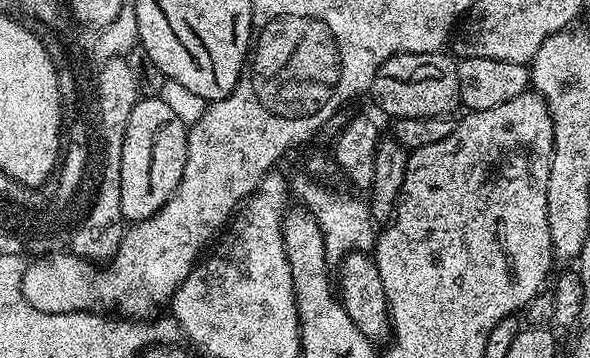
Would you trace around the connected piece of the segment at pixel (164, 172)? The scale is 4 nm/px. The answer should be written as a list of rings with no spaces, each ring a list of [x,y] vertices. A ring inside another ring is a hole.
[[[140,97],[133,112],[129,112],[125,144],[121,148],[121,212],[128,223],[134,224],[151,218],[175,195],[175,189],[181,184],[181,176],[185,172],[188,129],[189,126],[160,97]]]

